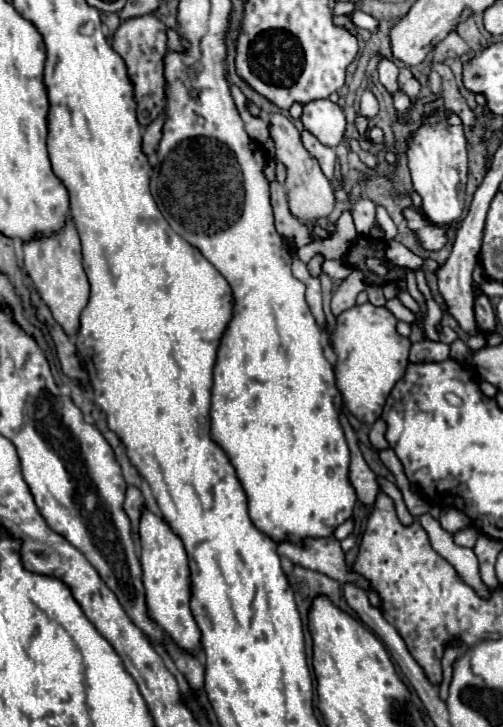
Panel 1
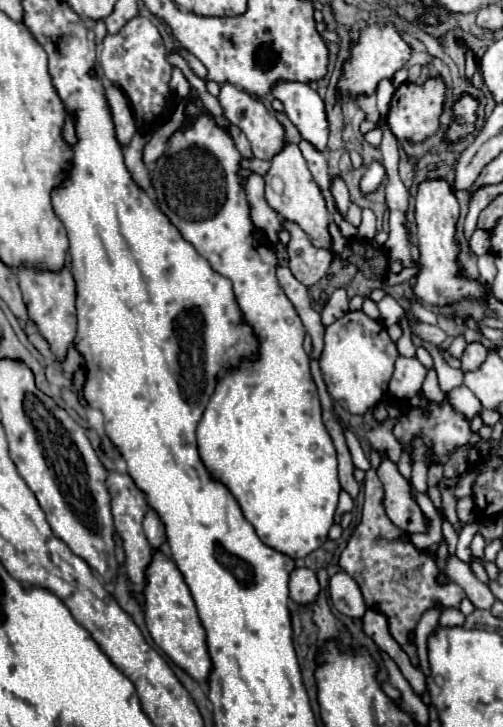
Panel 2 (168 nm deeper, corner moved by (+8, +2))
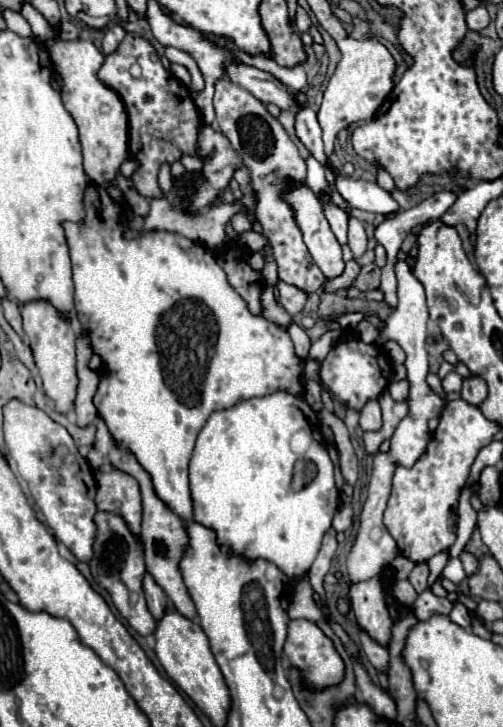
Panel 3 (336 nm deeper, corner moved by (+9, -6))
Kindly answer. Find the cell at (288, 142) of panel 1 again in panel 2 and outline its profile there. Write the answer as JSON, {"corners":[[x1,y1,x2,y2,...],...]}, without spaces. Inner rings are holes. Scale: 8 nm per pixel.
{"corners":[[286,144,282,148,282,152,278,152,272,162,270,162,270,170,264,176,264,196,270,208,274,208,282,218,296,222,312,240,312,244,316,248,332,248,332,236,328,232,328,224,330,224,330,216,326,210,326,202,324,196,318,188,318,184,314,182,304,156,300,154,300,148,294,144]]}

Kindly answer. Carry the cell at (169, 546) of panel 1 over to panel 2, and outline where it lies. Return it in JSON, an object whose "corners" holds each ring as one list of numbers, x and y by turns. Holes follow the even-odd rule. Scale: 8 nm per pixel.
{"corners":[[154,552,152,556,152,564,148,566,148,584,144,588,144,596,146,596,146,606,144,606,146,626,156,646,162,648,164,654,186,674,190,674,196,682,208,682,212,662,206,646,206,632,202,628,194,600,180,570,162,552]]}

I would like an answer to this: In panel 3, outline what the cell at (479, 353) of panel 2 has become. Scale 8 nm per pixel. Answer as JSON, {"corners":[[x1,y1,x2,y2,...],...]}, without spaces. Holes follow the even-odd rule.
{"corners":[[469,374,467,378,463,378,463,388,461,388,463,400,479,406,485,396,487,396,487,384,483,378,479,378,477,374]]}

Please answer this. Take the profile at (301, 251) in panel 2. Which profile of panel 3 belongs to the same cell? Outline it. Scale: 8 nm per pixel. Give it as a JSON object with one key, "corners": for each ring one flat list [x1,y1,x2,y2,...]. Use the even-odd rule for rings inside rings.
{"corners":[[221,78,215,86,215,120,219,130,229,138,231,146,239,152,245,166,251,174,251,186,257,192,257,220,263,226,263,234,269,238,273,246,273,256,279,268,279,278,287,284,301,288,305,294,319,290,325,284,325,276,315,266,307,246,303,246,303,238,299,228,295,226,295,218,291,218,291,208,279,198,279,190,283,190,283,178,299,178,305,182,305,160,299,156,297,146,287,136,277,118,273,118,267,108,247,90,233,84,229,78]]}

